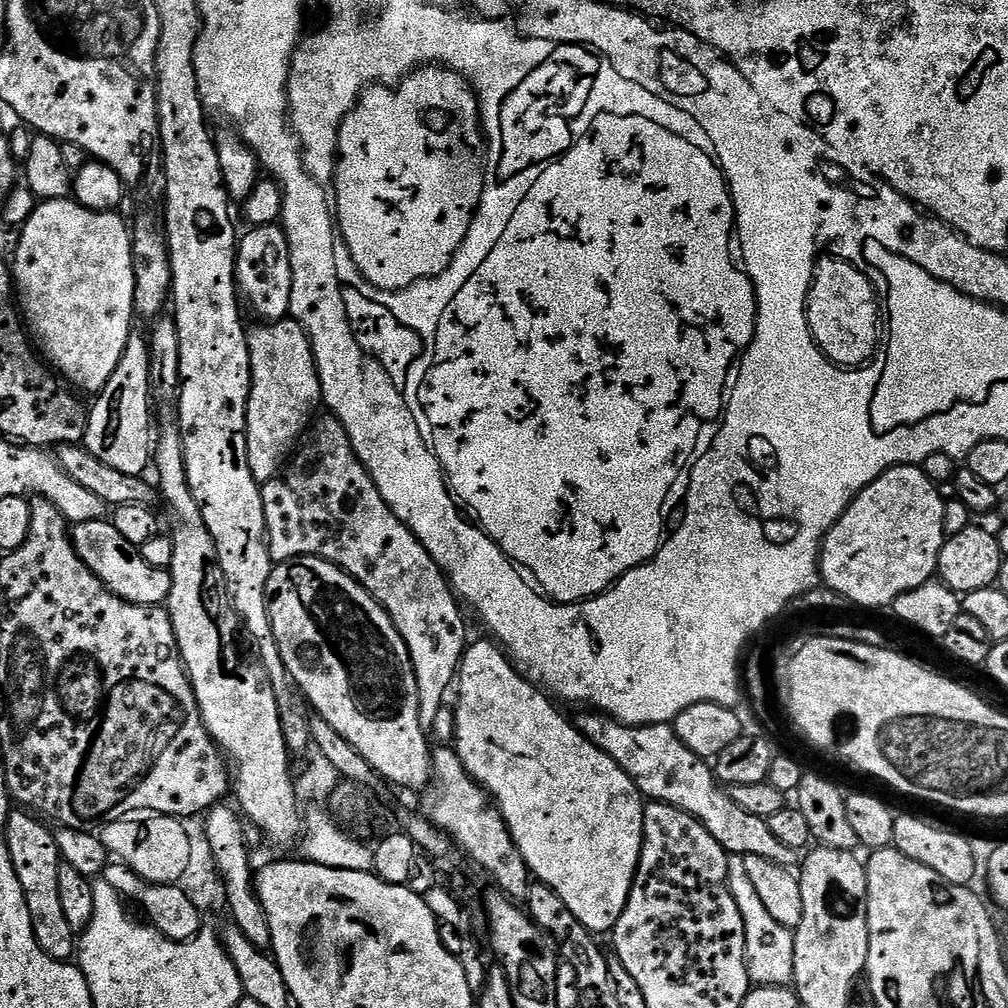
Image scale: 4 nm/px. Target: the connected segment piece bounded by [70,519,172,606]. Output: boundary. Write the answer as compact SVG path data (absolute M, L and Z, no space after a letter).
M107 519L91 520L90 522L77 524L71 529L70 535L72 537L72 545L78 554L78 558L82 558L84 565L86 565L115 596L131 604L151 604L153 606L160 606L167 601L168 595L170 594L170 586L172 585L171 571L166 568L150 566L146 562L146 558L142 558L139 547L130 542L126 542L126 538L122 538L122 534L118 534L116 527Z

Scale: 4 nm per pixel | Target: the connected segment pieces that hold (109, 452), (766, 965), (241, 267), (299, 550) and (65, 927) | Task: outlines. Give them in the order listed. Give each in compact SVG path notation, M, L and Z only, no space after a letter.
M133 334L126 342L126 350L122 350L122 358L118 358L118 370L110 374L110 382L95 397L96 405L91 405L88 413L88 429L84 435L83 447L94 454L94 458L102 458L106 466L114 466L114 470L122 470L122 474L139 476L149 471L154 460L154 408L152 405L152 383L150 382L150 350L148 341L142 335Z
M732 856L728 862L728 885L734 894L734 902L738 902L738 910L742 914L742 922L746 930L746 954L748 955L748 978L753 985L792 984L794 974L794 932L786 926L778 926L774 918L762 906L762 898L754 891L750 878L746 878L744 857Z
M279 223L249 227L248 233L241 235L236 249L236 287L243 303L260 316L261 321L271 322L285 319L290 313L292 293L292 267L290 266L290 246L288 236Z
M317 415L308 425L294 455L280 475L268 480L260 489L268 531L268 549L276 562L293 560L299 556L317 556L319 560L329 560L353 576L386 609L402 642L406 642L406 650L416 671L418 714L421 721L431 722L438 715L438 706L442 706L446 690L453 687L460 660L464 657L466 639L461 605L444 571L433 562L408 525L393 514L390 506L386 506L382 494L378 494L374 478L366 466L362 466L358 454L354 454L346 426L342 426L337 416L323 415Z
M12 810L8 813L8 825L2 835L14 862L14 874L18 874L18 882L22 882L22 894L26 894L26 906L30 910L30 922L34 926L38 946L42 946L50 958L68 962L77 955L78 936L70 930L66 913L62 910L62 898L58 894L58 870L62 861L53 829L47 826L43 819L27 811Z

